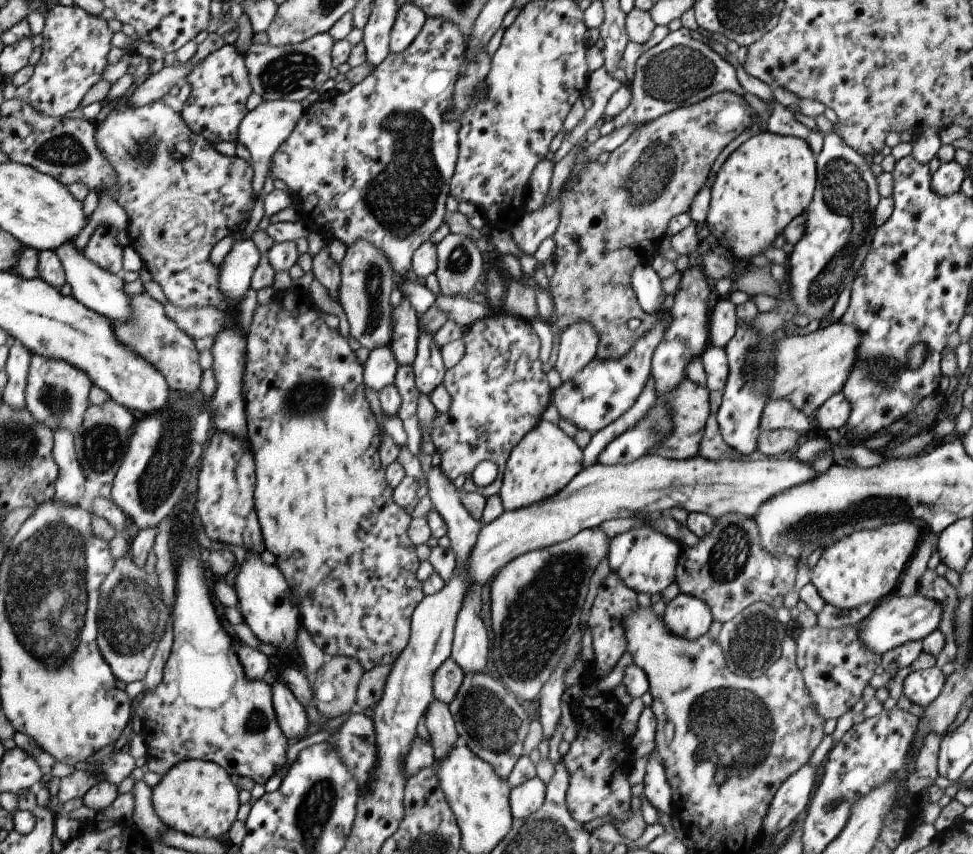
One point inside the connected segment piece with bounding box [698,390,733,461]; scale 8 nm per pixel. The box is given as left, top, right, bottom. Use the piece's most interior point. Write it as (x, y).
(712, 446)

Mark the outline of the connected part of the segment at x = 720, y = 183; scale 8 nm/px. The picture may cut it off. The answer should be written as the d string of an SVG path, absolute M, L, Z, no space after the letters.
M760 130L759 133L751 136L741 143L722 163L721 167L714 175L714 180L710 186L710 201L708 204L705 224L709 232L716 238L719 244L725 250L728 250L734 260L748 260L756 254L762 253L767 246L782 234L786 224L789 224L793 218L806 210L806 206L813 198L812 194L816 188L816 157L811 152L809 145L802 139L792 136L774 135L767 130Z

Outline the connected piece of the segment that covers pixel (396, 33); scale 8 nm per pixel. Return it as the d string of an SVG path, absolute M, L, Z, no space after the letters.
M405 3L397 9L391 36L388 38L388 52L400 53L417 36L425 22L425 13L413 3Z

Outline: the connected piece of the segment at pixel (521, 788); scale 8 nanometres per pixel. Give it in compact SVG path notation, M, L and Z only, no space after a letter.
M535 776L510 789L508 805L512 818L520 821L533 814L543 802L545 787Z

